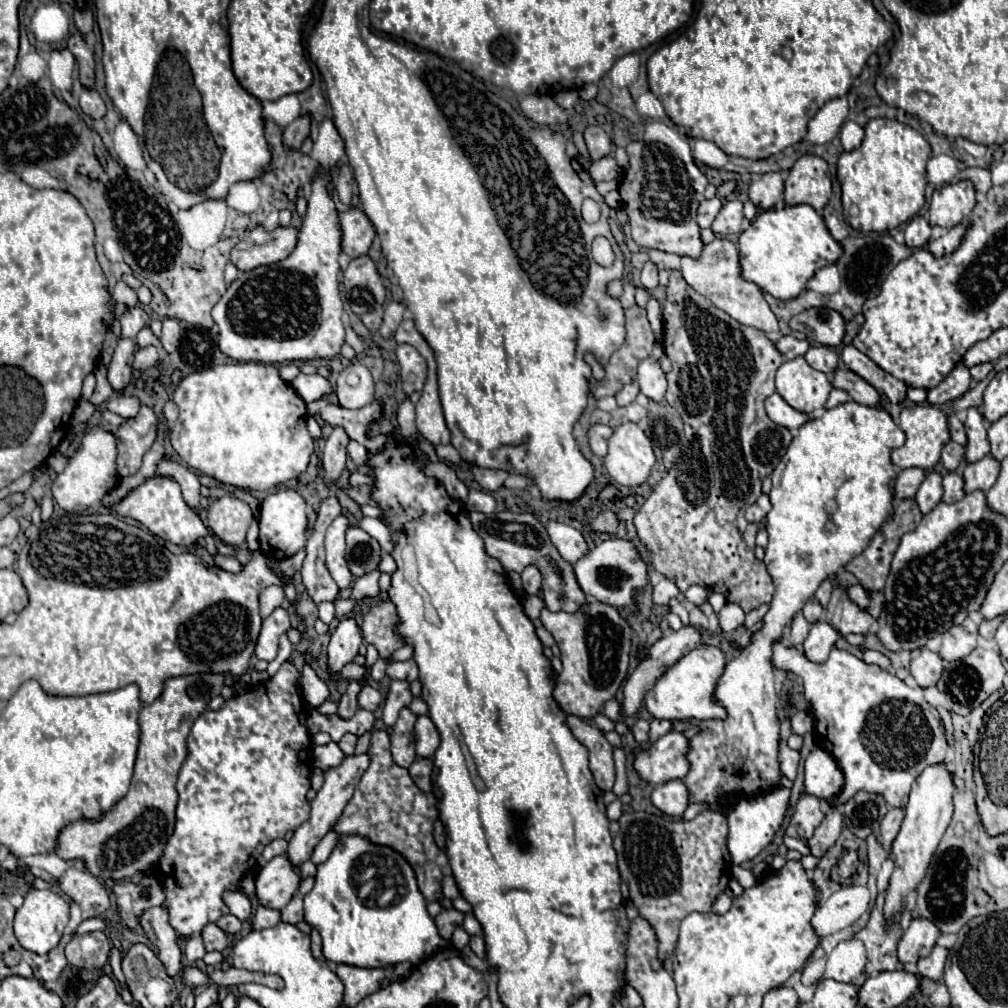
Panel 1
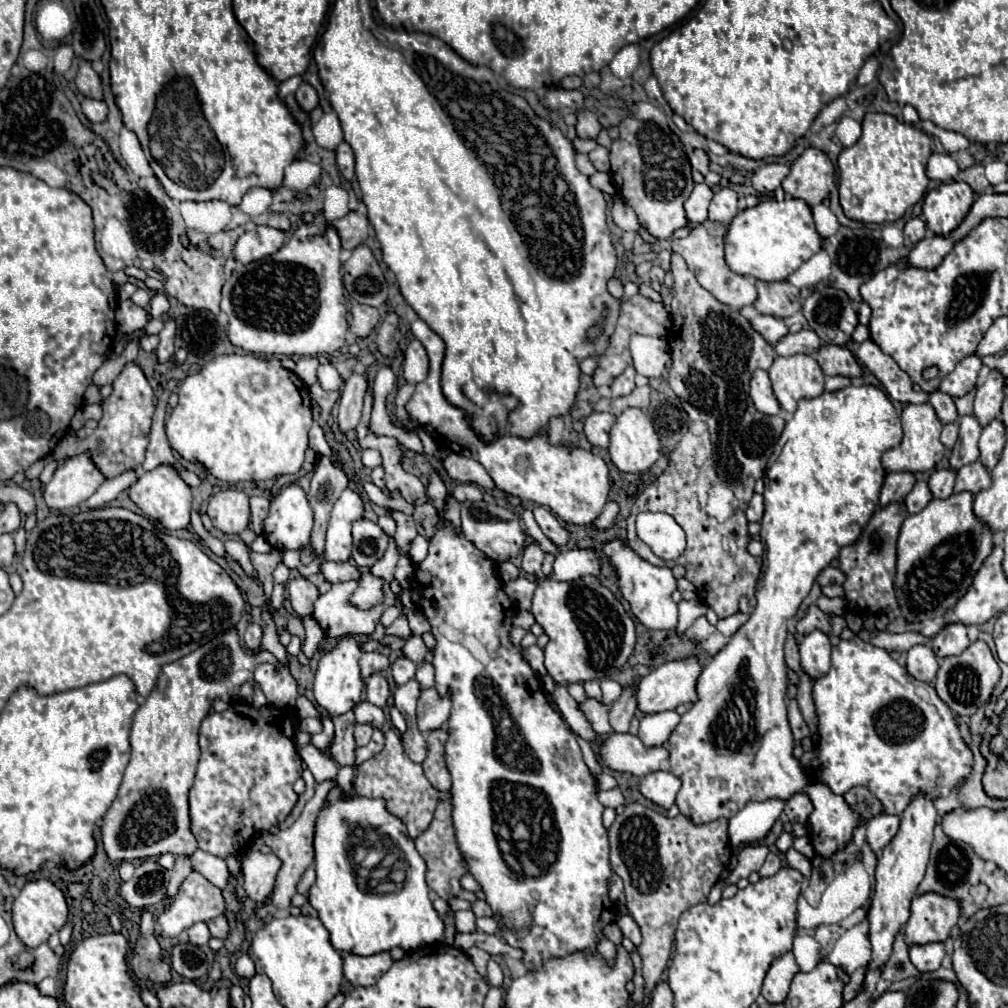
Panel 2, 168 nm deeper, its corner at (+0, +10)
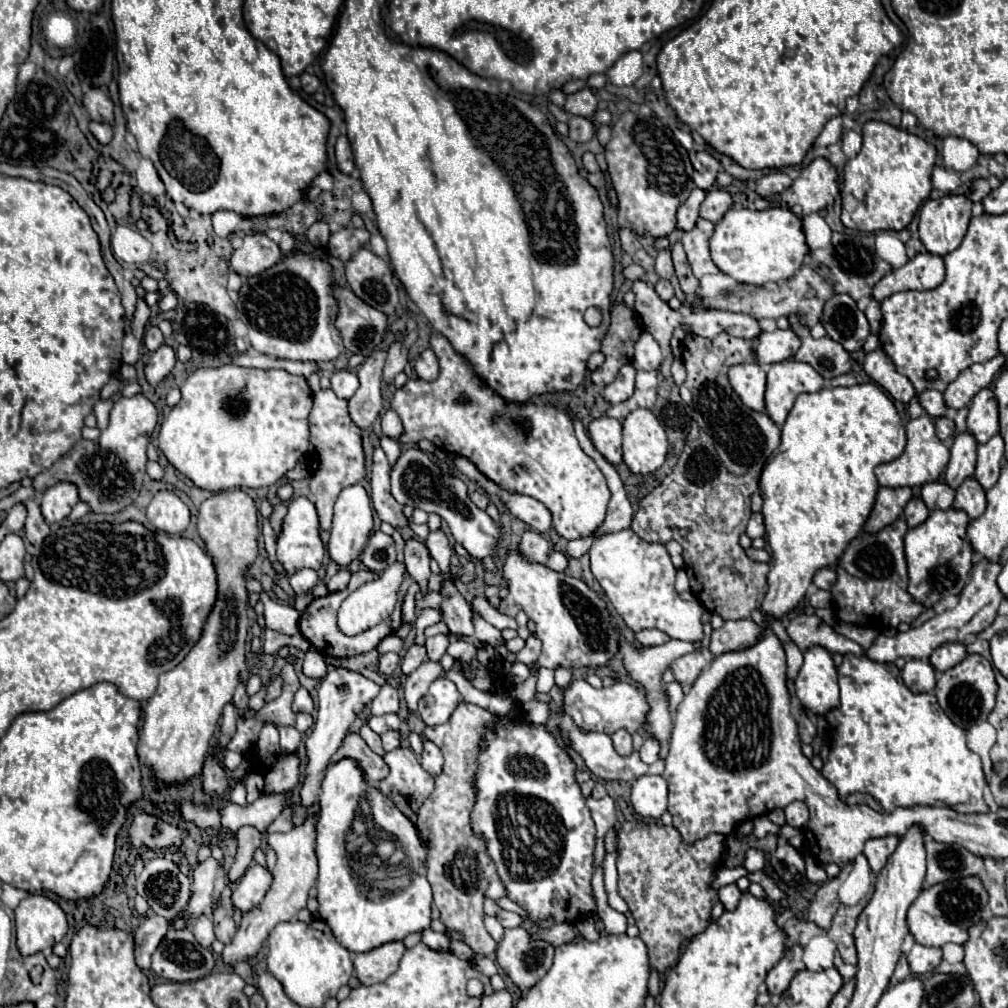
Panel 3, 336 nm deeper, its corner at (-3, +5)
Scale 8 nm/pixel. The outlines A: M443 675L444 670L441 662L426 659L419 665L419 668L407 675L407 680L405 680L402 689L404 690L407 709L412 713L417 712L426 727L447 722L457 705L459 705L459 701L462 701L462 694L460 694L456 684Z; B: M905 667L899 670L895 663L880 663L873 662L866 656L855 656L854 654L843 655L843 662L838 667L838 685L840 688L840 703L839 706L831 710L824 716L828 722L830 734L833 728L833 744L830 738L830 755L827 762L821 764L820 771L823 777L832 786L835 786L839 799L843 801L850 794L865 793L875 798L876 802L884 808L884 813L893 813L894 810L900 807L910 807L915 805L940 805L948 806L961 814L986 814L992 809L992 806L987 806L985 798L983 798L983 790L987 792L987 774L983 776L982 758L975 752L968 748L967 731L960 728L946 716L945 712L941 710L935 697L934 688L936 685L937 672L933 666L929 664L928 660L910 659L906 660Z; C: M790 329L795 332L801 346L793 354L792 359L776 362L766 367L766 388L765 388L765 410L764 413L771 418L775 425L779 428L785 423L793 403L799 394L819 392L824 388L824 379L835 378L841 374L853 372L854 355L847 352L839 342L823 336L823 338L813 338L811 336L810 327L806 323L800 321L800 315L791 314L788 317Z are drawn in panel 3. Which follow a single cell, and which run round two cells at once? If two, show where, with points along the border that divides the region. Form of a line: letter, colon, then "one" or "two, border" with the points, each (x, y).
A: two, border (442, 676), (437, 677), (418, 699), (417, 711)
B: two, border (900, 670), (902, 681), (914, 693), (933, 693)
C: two, border (792, 359), (804, 361), (811, 365), (824, 378)

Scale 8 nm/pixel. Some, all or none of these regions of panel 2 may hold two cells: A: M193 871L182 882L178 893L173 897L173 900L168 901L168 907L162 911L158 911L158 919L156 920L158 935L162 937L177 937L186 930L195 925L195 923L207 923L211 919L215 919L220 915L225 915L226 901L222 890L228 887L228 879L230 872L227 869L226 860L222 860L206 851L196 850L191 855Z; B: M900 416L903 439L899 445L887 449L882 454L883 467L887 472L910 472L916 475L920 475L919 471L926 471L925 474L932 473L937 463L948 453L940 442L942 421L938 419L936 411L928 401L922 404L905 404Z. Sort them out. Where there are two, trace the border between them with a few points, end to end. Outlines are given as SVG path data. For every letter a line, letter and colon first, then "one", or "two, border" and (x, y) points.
A: two, border (193, 870), (199, 872), (221, 890)
B: one

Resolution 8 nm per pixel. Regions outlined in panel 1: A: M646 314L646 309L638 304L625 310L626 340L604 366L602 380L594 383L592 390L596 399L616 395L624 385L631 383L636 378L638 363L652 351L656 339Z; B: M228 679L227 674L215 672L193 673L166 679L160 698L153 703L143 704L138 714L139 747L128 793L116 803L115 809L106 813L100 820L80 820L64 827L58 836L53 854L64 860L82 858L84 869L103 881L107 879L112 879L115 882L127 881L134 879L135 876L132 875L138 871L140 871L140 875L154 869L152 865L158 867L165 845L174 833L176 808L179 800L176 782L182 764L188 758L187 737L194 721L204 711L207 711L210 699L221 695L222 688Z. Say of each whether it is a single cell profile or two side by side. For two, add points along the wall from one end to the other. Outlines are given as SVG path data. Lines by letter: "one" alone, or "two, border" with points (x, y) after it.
A: one
B: one

